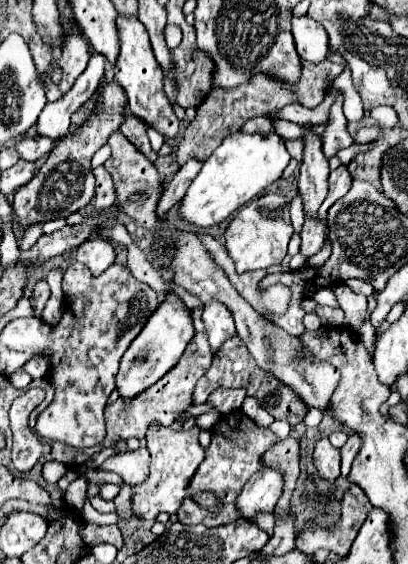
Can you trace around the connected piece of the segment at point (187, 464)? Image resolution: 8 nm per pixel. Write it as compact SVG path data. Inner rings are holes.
M199 426L181 432L173 432L171 428L159 428L155 434L147 434L147 450L151 452L151 472L145 482L133 486L135 496L131 498L133 514L139 520L155 522L159 512L167 512L167 514L177 512L181 500L187 496L185 492L187 484L205 456L205 450L199 444L199 434L201 434Z

